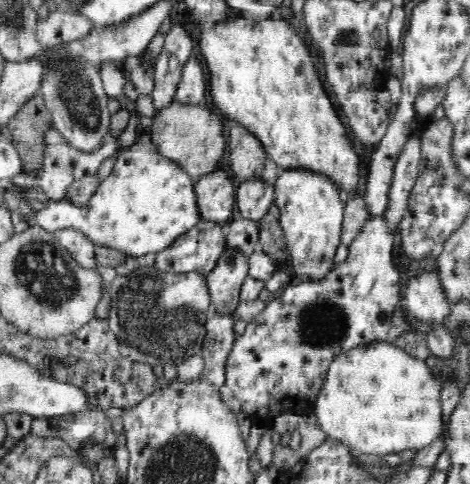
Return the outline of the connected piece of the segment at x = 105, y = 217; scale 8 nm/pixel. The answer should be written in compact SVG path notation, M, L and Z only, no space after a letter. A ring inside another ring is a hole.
M136 115L144 128L144 133L136 143L117 156L117 162L115 162L111 175L97 186L89 203L85 207L79 207L65 200L49 200L44 209L36 212L35 221L39 227L49 233L55 233L58 229L73 228L81 232L96 246L115 248L126 256L145 256L145 254L156 255L158 252L166 250L179 236L200 222L200 213L194 194L194 182L179 165L161 156L157 152L157 147L153 146L151 142L152 117Z

